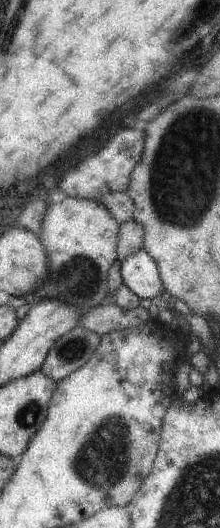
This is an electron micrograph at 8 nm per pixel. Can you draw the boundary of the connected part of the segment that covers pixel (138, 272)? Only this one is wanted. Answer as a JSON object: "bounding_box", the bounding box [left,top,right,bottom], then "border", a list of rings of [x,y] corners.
{"bounding_box":[119,248,164,299],"border":[[[143,248],[120,260],[119,274],[122,284],[138,299],[151,299],[164,290],[157,267]]]}

